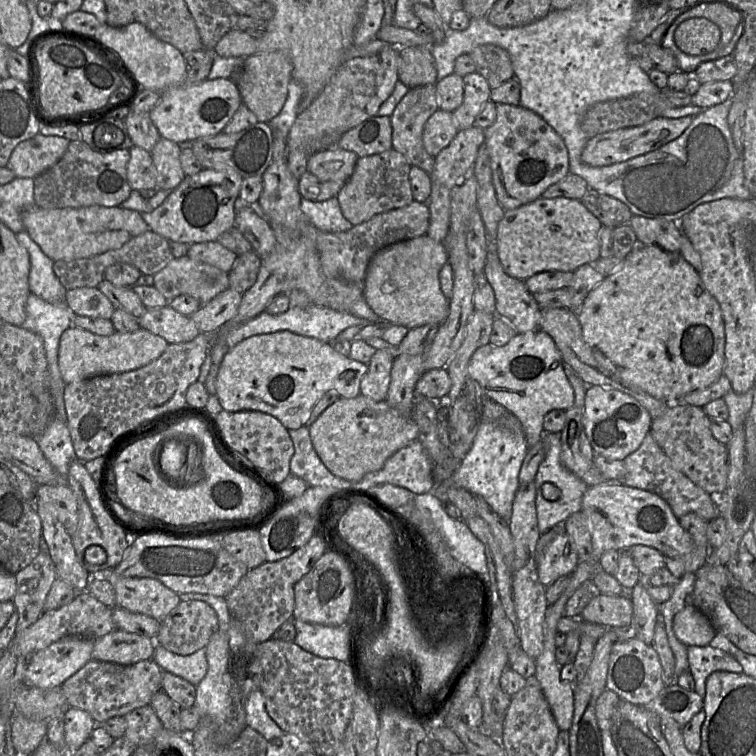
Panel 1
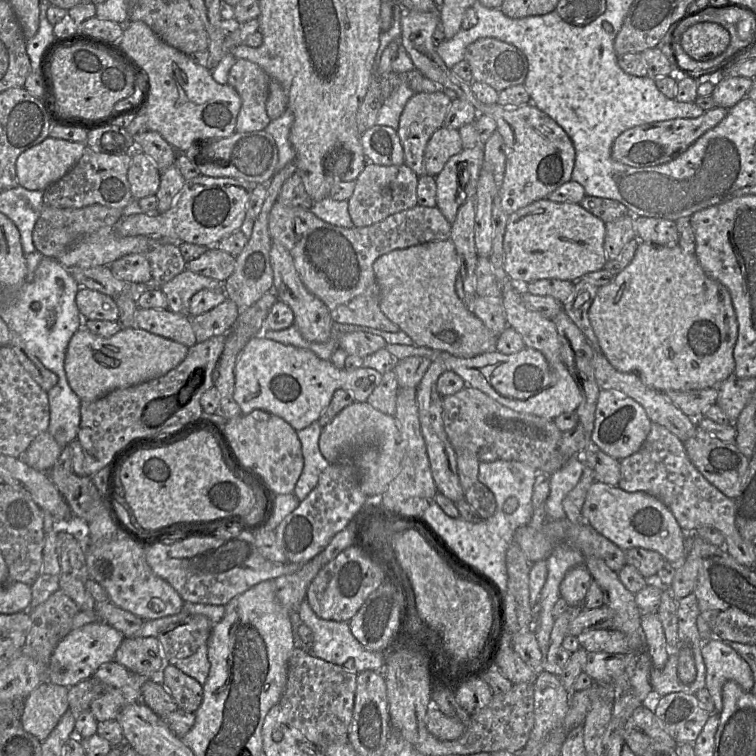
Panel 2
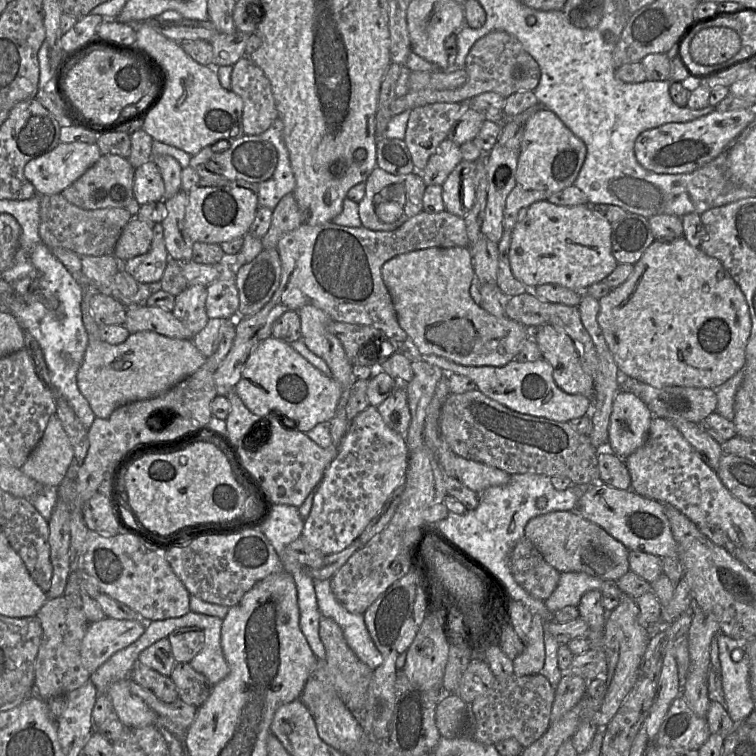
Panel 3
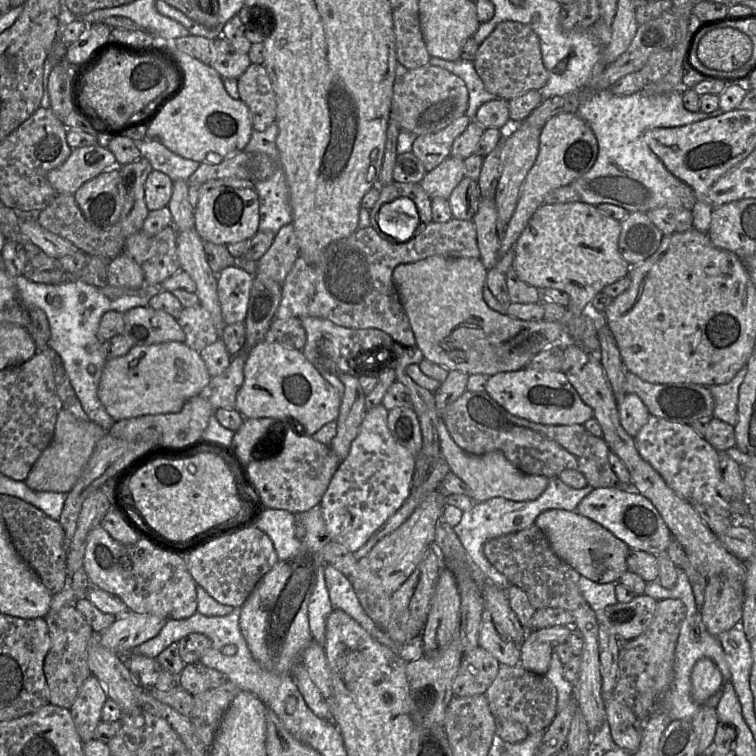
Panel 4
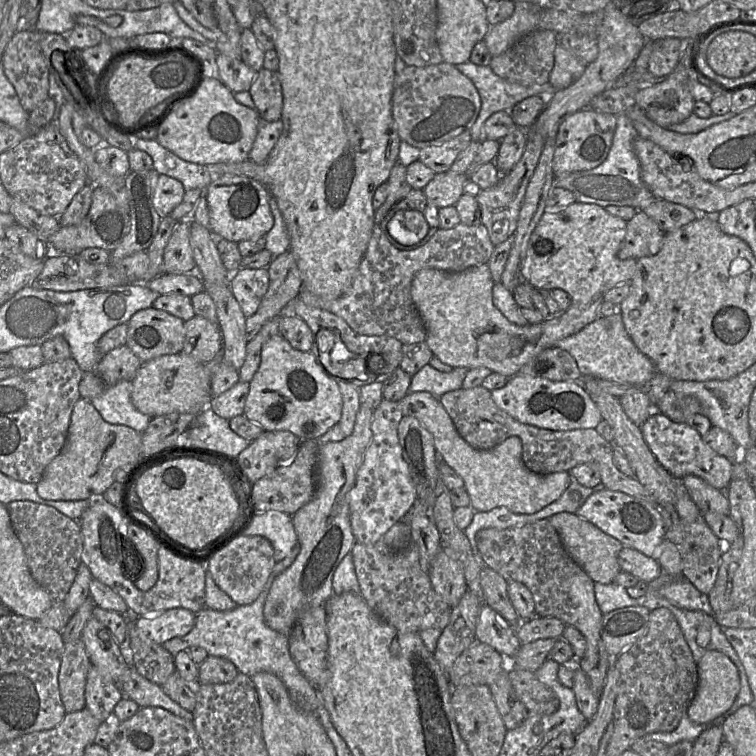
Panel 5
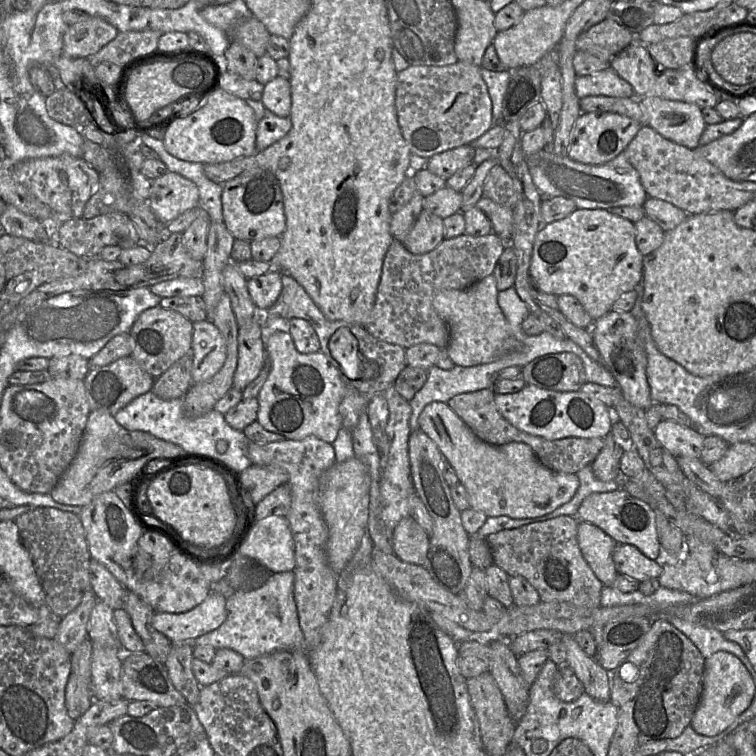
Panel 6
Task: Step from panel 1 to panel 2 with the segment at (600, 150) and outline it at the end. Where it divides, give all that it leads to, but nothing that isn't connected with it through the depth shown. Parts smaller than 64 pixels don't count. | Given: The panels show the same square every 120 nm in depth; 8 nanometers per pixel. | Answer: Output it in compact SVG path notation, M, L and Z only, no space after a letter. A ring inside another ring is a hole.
M714 108L697 118L677 118L636 126L622 132L613 142L611 157L633 167L655 166L667 163L684 152L705 132L718 125L728 114L726 108Z

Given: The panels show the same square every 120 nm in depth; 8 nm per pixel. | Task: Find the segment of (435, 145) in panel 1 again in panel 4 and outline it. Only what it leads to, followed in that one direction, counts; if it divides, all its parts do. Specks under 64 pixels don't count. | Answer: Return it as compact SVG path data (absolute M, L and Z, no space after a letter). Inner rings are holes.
M450 155L436 168L426 172L420 184L431 198L442 197L448 200L464 176L463 159Z

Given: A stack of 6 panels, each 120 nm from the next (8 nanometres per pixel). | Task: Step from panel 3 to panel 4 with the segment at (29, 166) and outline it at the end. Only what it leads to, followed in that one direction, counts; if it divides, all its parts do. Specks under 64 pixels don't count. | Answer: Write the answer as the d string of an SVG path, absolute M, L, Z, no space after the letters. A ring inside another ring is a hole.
M104 138L99 145L72 149L69 158L47 174L47 179L58 194L74 194L85 182L102 172L122 165L106 147Z

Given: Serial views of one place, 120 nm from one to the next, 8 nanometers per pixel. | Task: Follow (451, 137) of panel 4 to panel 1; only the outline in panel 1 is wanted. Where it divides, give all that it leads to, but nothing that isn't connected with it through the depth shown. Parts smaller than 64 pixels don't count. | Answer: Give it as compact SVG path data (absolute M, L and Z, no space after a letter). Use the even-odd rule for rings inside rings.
M426 85L409 89L390 117L392 148L401 153L411 166L419 167L428 174L433 171L435 158L425 150L422 134L426 121L438 109L438 93L435 85Z

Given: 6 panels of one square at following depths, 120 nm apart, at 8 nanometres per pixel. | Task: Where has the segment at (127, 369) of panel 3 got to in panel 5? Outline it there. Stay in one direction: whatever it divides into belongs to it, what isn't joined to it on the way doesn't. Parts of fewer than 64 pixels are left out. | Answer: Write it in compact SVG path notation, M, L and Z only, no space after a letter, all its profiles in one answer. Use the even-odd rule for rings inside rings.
M184 352L157 357L142 364L131 381L131 399L134 406L151 417L170 413L198 415L212 398L210 373Z

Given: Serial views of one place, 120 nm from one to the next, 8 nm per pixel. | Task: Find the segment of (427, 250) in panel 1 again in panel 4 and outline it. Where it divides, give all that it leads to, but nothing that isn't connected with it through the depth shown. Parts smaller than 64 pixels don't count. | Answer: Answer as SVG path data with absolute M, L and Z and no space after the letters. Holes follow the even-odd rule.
M438 255L414 263L400 264L393 270L393 283L408 316L416 346L425 359L450 371L492 376L525 368L536 354L548 347L565 347L574 343L566 333L566 328L558 322L525 321L492 310L483 299L487 273L480 258Z

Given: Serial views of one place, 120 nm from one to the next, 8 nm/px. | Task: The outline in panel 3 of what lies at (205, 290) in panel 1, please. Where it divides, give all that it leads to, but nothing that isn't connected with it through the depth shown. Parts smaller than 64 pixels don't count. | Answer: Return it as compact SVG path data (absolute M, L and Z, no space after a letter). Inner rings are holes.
M200 284L188 285L175 296L172 313L192 334L200 332L209 320L205 310L206 297L206 287Z

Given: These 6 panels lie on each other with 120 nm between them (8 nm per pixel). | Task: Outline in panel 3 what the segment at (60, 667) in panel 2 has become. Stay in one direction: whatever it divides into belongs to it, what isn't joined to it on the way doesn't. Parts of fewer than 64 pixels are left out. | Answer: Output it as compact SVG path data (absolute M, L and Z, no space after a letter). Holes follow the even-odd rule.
M110 617L89 623L80 647L82 663L94 673L115 653L135 642L146 629L146 621Z

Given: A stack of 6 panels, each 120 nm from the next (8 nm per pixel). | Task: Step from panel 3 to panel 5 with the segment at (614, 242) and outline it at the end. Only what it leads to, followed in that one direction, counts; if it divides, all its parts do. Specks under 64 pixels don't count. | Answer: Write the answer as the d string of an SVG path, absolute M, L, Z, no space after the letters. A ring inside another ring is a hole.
M637 211L635 216L627 221L626 235L620 246L618 257L638 260L642 257L655 255L660 250L665 235L666 233L644 211Z

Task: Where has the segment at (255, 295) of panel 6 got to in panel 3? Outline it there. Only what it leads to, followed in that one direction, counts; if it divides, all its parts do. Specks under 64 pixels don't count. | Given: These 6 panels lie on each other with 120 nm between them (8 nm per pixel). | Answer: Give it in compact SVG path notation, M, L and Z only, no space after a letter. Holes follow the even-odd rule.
M235 279L218 280L206 287L205 310L209 318L235 319L239 296Z

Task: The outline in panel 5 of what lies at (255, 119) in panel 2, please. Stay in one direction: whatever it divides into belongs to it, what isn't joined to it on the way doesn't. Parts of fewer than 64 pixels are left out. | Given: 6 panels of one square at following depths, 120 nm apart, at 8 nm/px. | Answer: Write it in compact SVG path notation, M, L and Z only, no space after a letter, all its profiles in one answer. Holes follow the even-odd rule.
M259 70L248 92L261 119L275 122L281 118L283 94L277 71Z

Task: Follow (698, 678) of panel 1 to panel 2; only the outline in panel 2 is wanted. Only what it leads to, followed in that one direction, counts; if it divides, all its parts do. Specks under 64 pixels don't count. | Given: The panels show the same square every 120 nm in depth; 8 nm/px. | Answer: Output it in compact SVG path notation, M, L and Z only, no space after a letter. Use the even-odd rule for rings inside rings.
M712 637L703 642L700 652L706 667L705 688L713 698L717 714L722 710L722 688L727 681L736 682L743 690L752 691L754 678L749 664L725 641Z

